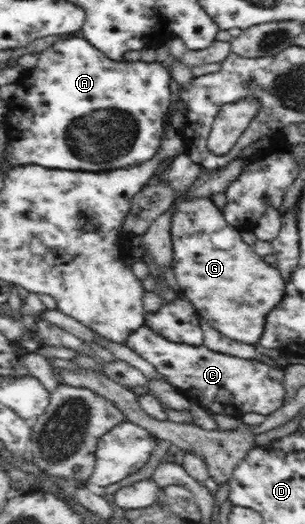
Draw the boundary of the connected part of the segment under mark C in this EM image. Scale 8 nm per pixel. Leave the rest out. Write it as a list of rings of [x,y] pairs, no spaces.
[[[141,326],[128,336],[126,345],[153,365],[157,372],[180,389],[191,401],[215,414],[241,418],[247,412],[270,414],[285,404],[284,369],[271,367],[259,360],[221,354],[203,345],[179,344]]]

